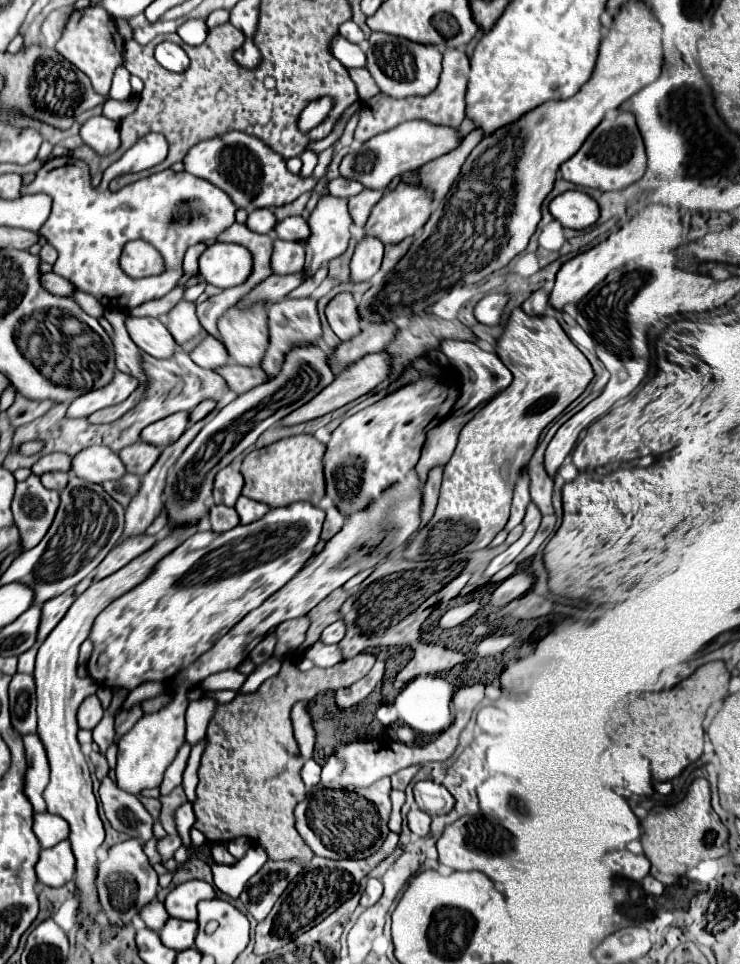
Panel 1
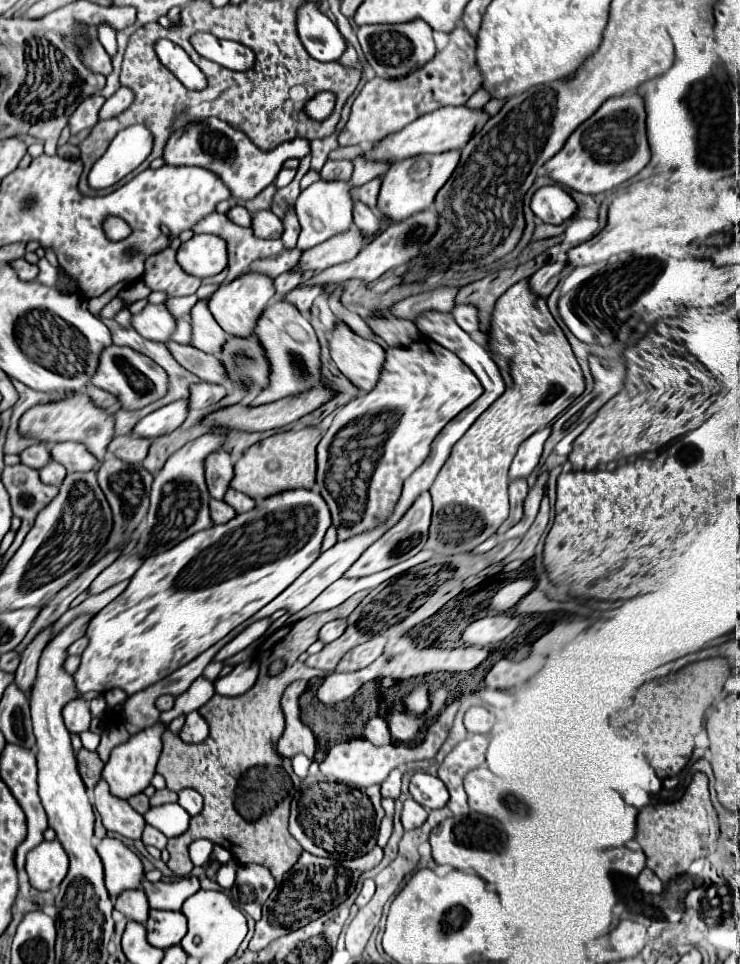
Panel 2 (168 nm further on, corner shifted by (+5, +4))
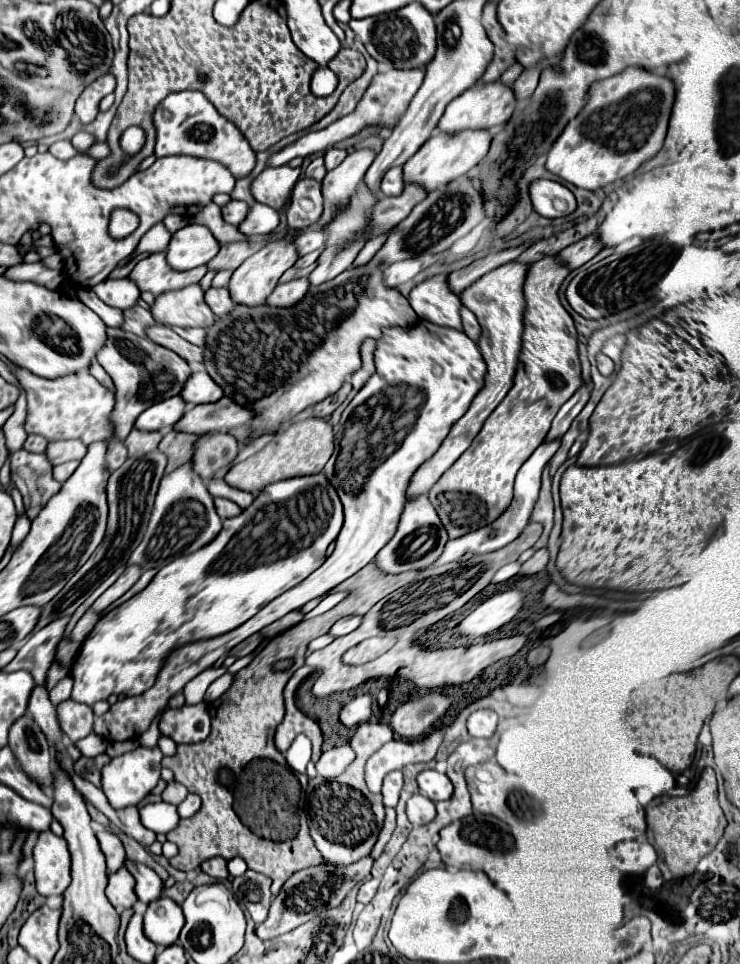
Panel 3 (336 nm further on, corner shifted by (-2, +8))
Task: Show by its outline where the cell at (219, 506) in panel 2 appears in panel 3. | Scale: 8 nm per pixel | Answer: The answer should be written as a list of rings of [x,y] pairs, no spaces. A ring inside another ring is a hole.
[[[215,498],[215,510],[217,510],[217,514],[219,514],[223,520],[241,514],[241,508],[239,508],[235,502],[225,500],[225,498]]]

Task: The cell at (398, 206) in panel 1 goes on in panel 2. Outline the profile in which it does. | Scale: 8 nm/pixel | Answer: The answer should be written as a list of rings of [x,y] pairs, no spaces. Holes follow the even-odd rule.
[[[448,150],[442,154],[418,154],[406,160],[398,160],[390,166],[384,174],[380,196],[378,196],[378,210],[388,216],[392,222],[400,222],[418,210],[426,210],[432,206],[438,190],[446,184],[460,162],[460,150]]]

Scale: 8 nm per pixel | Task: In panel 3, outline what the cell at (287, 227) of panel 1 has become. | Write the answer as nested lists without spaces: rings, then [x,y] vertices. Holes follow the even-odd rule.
[[[253,204],[247,218],[241,222],[239,230],[247,236],[257,236],[257,234],[271,234],[279,226],[281,218],[275,208],[267,204]]]

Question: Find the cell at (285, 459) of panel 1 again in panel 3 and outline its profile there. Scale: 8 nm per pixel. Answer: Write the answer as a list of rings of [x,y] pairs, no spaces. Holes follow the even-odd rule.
[[[307,418],[301,422],[293,422],[287,430],[277,432],[271,442],[267,442],[259,452],[249,456],[243,462],[231,466],[225,476],[225,482],[233,488],[247,490],[251,494],[259,494],[265,486],[287,480],[295,476],[309,476],[323,470],[329,456],[333,454],[333,430],[327,420],[321,418]]]

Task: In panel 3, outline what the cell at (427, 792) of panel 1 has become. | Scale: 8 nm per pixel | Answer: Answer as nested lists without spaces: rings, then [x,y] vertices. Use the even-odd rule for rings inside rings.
[[[423,770],[417,776],[417,784],[419,784],[419,792],[423,796],[427,796],[429,800],[433,800],[433,802],[447,800],[453,794],[451,780],[445,774],[437,772],[437,770]]]

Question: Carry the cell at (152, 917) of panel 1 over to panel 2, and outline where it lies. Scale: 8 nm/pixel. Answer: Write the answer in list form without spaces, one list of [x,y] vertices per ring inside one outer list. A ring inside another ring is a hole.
[[[126,890],[124,894],[118,894],[114,900],[114,908],[118,912],[122,912],[128,920],[136,920],[140,924],[144,924],[144,918],[148,916],[148,900],[144,890]]]

